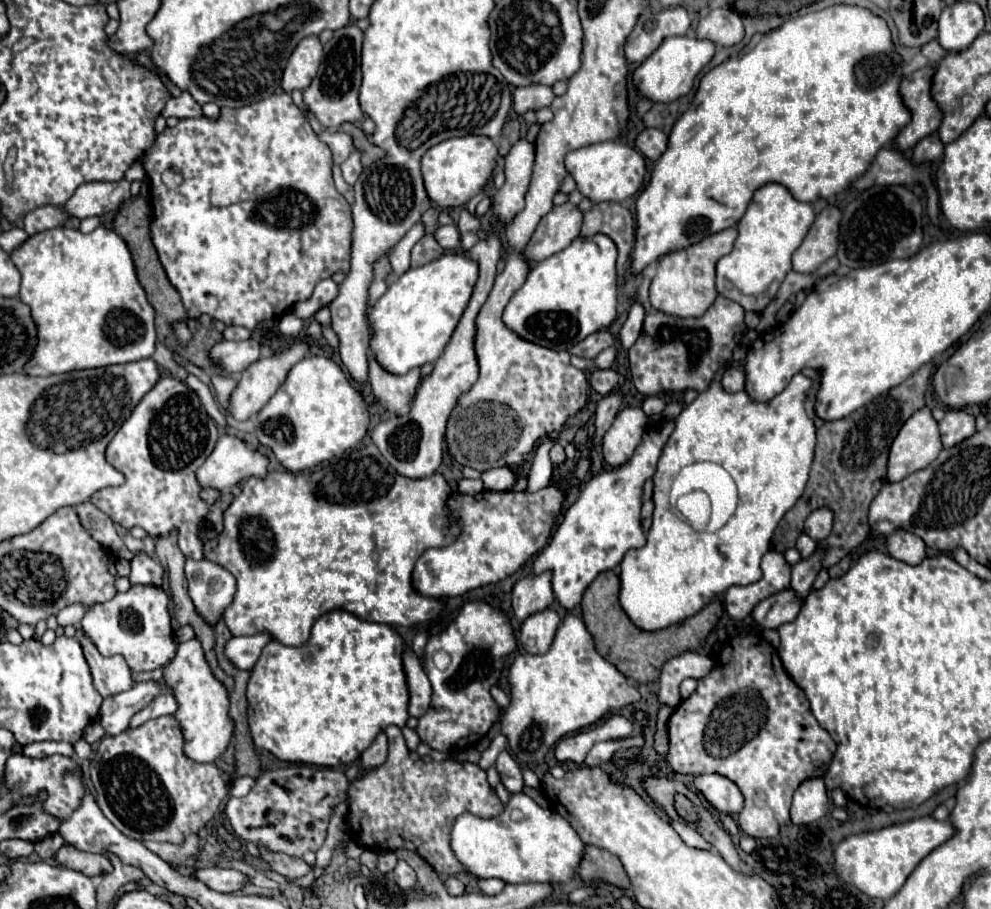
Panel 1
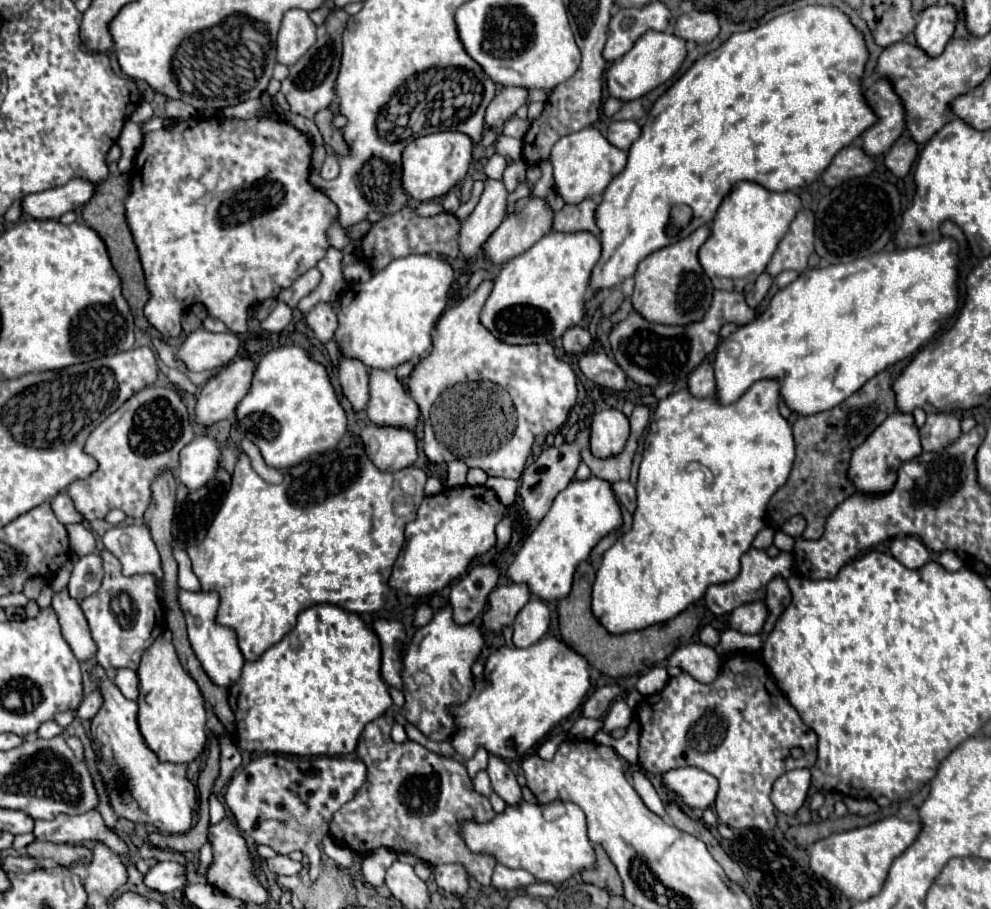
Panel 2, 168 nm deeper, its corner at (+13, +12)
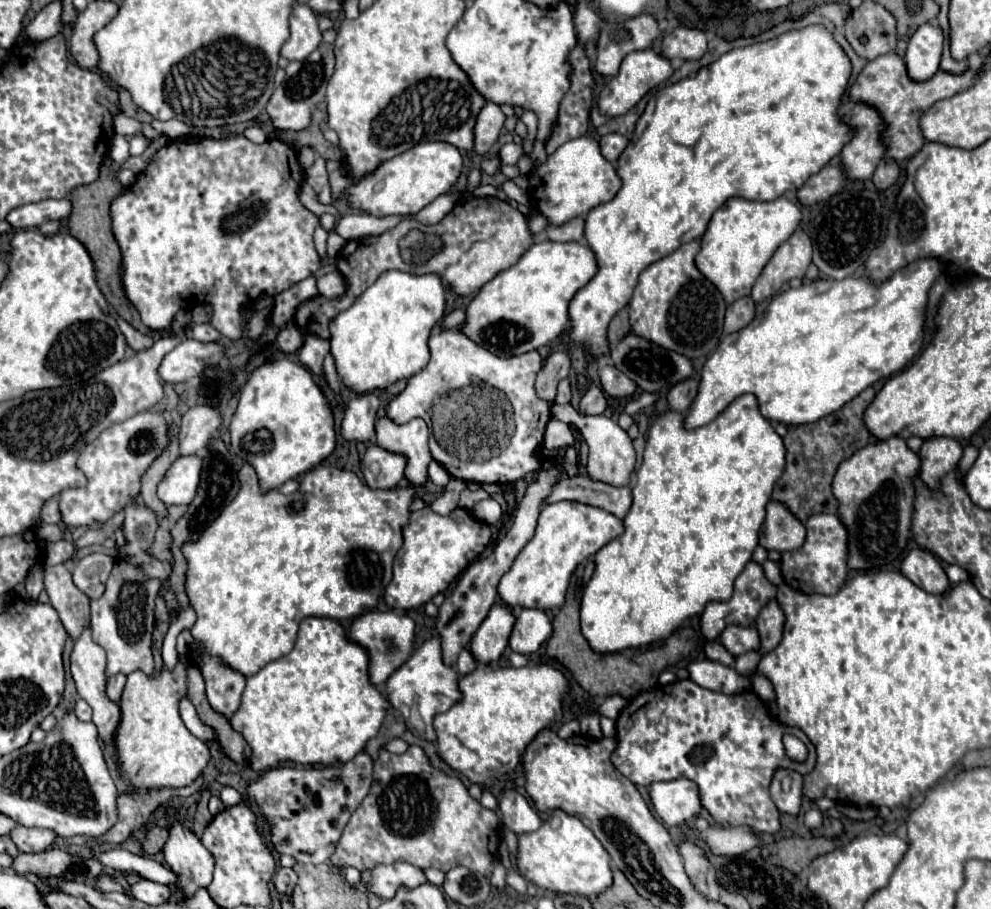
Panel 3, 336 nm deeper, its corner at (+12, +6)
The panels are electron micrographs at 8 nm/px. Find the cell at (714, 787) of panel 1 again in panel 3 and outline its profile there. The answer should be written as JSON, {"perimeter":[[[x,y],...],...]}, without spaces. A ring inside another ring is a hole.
{"perimeter":[[[685,777],[649,785],[649,797],[655,813],[665,825],[681,825],[701,811],[697,785]]]}

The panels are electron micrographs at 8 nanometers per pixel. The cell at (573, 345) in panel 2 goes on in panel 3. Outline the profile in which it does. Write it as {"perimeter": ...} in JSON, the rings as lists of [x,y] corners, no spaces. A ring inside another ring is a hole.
{"perimeter":[[[555,351],[547,357],[545,365],[541,367],[537,381],[535,381],[535,391],[539,399],[543,401],[555,401],[557,395],[557,385],[561,379],[569,377],[571,371],[571,359],[563,351]]]}

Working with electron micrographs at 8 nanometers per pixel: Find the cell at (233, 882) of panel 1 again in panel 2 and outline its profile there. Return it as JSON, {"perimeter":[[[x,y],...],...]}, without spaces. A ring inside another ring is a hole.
{"perimeter":[[[164,861],[164,863],[156,863],[148,873],[144,883],[150,889],[156,889],[160,893],[172,893],[180,887],[186,885],[188,877],[186,877],[186,865],[176,863],[176,861]]]}

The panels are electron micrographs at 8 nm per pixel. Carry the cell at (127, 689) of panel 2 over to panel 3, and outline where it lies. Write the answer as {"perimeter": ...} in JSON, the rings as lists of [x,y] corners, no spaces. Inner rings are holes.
{"perimeter":[[[119,673],[119,675],[113,675],[113,677],[109,677],[107,679],[107,699],[111,699],[111,701],[117,701],[119,699],[119,695],[121,695],[121,691],[123,691],[123,687],[125,687],[125,677]]]}

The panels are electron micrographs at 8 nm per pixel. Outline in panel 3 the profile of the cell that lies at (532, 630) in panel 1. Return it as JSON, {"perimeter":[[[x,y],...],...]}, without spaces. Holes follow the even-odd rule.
{"perimeter":[[[523,609],[517,615],[513,633],[509,637],[509,647],[515,653],[529,655],[535,653],[549,635],[551,635],[551,621],[543,611]]]}

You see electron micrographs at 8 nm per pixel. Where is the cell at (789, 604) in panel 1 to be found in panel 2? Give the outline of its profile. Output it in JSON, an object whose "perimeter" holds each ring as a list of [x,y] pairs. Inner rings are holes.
{"perimeter":[[[752,601],[750,605],[740,605],[730,615],[730,627],[742,633],[760,633],[762,625],[768,617],[768,609],[764,601]]]}

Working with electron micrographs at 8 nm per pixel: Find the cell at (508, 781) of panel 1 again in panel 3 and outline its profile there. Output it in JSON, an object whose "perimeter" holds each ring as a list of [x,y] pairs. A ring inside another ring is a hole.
{"perimeter":[[[505,791],[503,799],[499,801],[499,811],[501,811],[503,827],[513,831],[515,835],[531,833],[531,831],[539,829],[539,825],[541,825],[537,811],[517,791]]]}

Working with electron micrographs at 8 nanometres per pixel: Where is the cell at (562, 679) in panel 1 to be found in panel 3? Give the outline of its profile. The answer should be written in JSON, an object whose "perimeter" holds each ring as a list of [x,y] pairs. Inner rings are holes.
{"perimeter":[[[549,665],[535,667],[477,667],[459,679],[461,699],[445,713],[435,715],[437,755],[471,783],[491,789],[495,779],[513,771],[525,747],[545,727],[561,721],[561,699],[567,693],[567,679]]]}

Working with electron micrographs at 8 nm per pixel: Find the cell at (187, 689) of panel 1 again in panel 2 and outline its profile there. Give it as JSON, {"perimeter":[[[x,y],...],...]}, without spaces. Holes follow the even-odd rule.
{"perimeter":[[[164,631],[154,641],[154,645],[144,651],[142,663],[138,667],[138,677],[138,723],[146,745],[154,749],[162,761],[194,761],[206,745],[206,701],[198,689],[198,683],[190,677],[190,673],[186,673],[186,669],[182,669],[170,631]]]}

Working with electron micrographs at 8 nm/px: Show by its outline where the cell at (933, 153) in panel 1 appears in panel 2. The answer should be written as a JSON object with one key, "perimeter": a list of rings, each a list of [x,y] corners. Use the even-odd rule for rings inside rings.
{"perimeter":[[[904,133],[886,153],[884,163],[896,177],[906,177],[916,157],[918,157],[918,143],[908,133]]]}

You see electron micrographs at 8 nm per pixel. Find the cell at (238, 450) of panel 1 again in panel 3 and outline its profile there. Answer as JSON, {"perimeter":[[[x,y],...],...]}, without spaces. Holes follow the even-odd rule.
{"perimeter":[[[197,455],[179,457],[167,469],[167,475],[159,483],[157,497],[165,503],[165,507],[189,505],[191,499],[195,497],[199,475],[201,475],[201,459]]]}

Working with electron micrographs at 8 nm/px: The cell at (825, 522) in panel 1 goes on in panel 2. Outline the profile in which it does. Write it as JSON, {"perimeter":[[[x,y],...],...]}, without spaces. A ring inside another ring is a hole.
{"perimeter":[[[792,517],[790,521],[786,521],[786,525],[782,525],[782,531],[792,535],[792,537],[800,537],[804,529],[806,529],[806,519],[804,517]]]}

